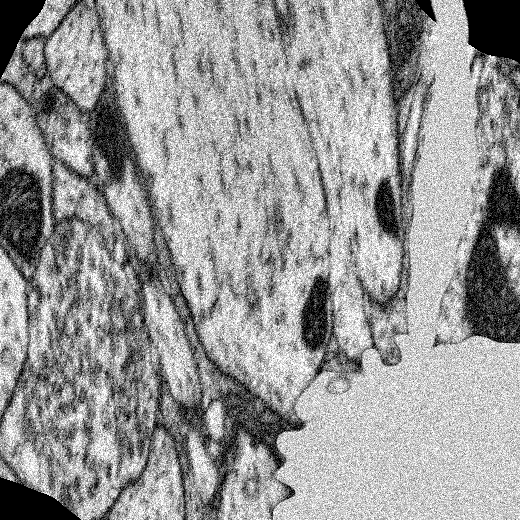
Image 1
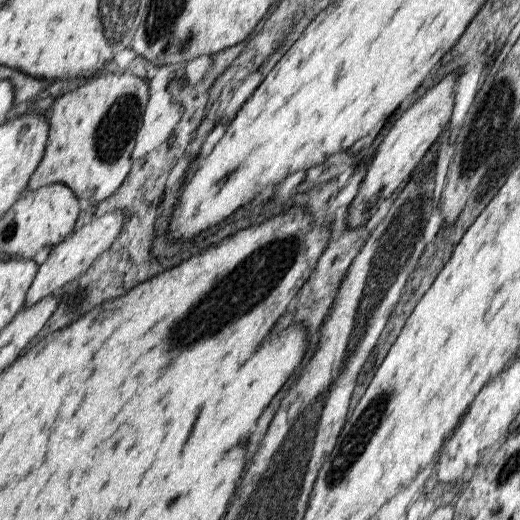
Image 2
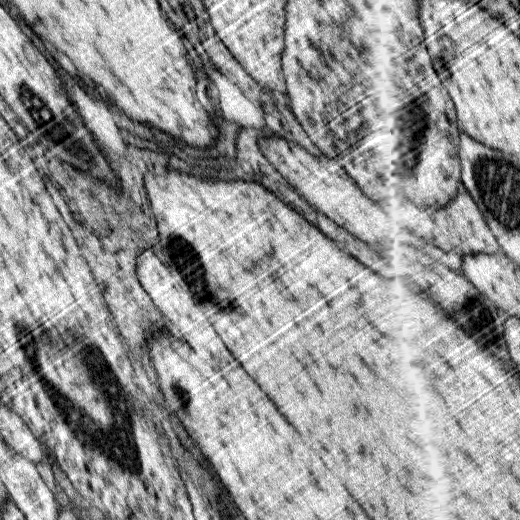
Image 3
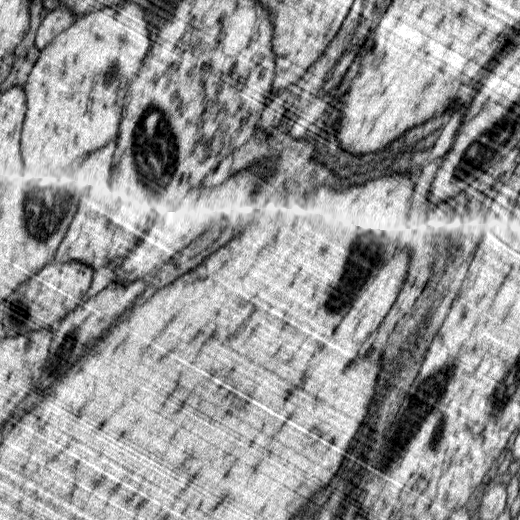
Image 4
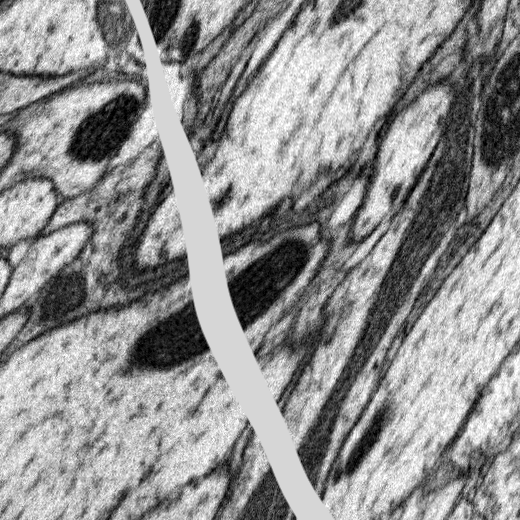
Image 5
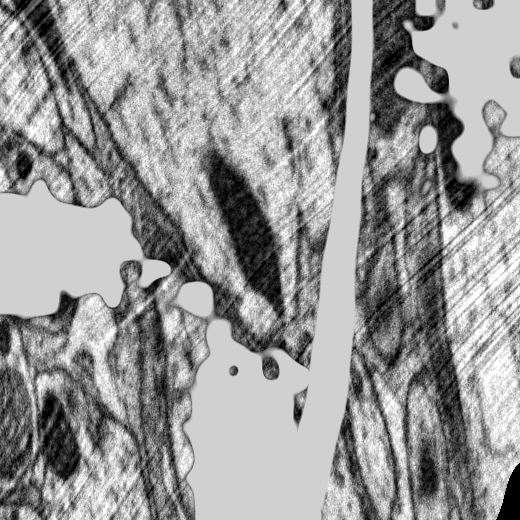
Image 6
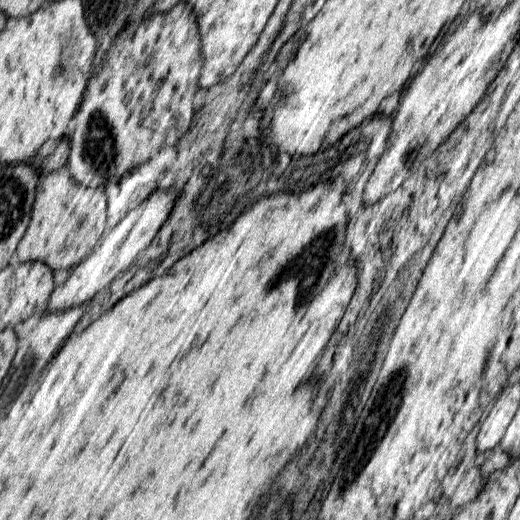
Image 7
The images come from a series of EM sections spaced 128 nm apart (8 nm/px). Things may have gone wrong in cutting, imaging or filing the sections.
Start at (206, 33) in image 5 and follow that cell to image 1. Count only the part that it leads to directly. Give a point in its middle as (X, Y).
(150, 516)

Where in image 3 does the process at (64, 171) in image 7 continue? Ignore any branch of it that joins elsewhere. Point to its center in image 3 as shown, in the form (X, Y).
(459, 227)

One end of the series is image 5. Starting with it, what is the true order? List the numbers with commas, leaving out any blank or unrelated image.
5, 2, 6, 7, 4, 3, 1

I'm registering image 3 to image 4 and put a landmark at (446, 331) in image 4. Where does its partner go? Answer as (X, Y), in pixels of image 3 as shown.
(107, 334)

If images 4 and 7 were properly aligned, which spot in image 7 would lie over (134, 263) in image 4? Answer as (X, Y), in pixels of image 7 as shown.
(92, 274)

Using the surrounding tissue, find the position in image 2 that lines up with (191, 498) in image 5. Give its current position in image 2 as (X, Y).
(190, 501)

